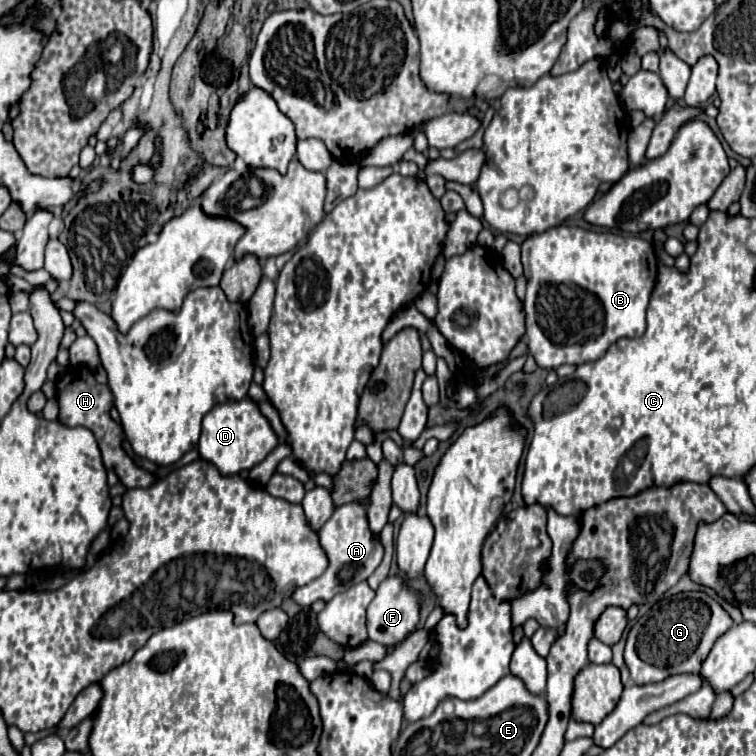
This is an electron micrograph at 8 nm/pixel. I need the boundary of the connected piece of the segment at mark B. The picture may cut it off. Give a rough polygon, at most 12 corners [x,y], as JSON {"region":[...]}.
{"region":[[553,226],[521,244],[537,366],[645,332],[651,242]]}

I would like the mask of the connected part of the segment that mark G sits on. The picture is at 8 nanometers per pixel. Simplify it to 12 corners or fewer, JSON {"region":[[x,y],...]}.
{"region":[[705,592],[657,602],[629,630],[637,686],[701,670],[729,614]]}

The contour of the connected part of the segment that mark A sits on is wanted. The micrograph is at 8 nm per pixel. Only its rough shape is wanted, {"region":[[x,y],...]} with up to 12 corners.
{"region":[[335,508],[319,530],[329,566],[293,600],[311,606],[367,580],[383,560],[367,508]]}

